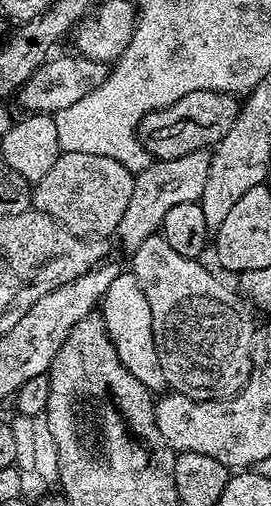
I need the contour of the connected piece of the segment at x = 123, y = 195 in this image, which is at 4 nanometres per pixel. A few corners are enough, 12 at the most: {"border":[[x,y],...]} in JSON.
{"border":[[59,153],[32,206],[77,238],[113,235],[135,171]]}

